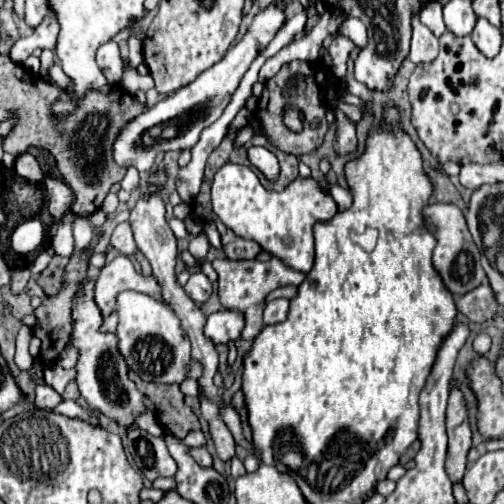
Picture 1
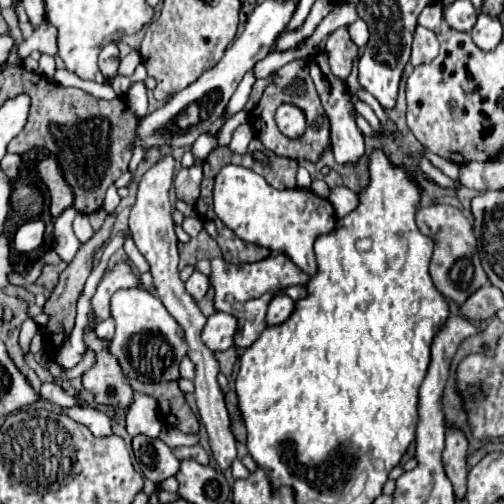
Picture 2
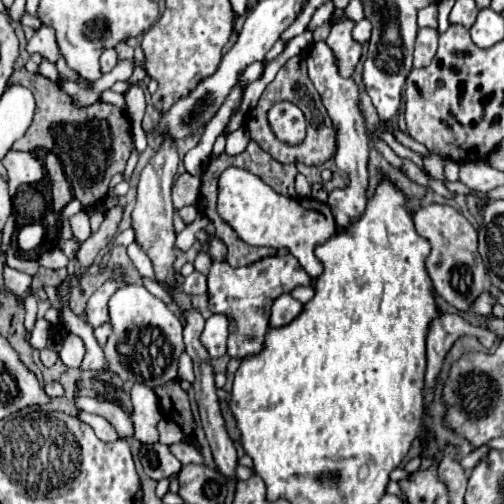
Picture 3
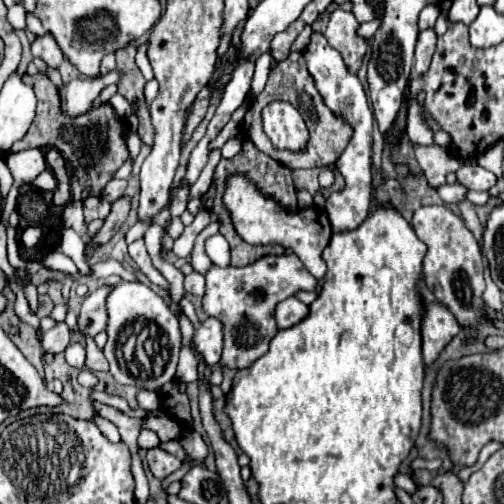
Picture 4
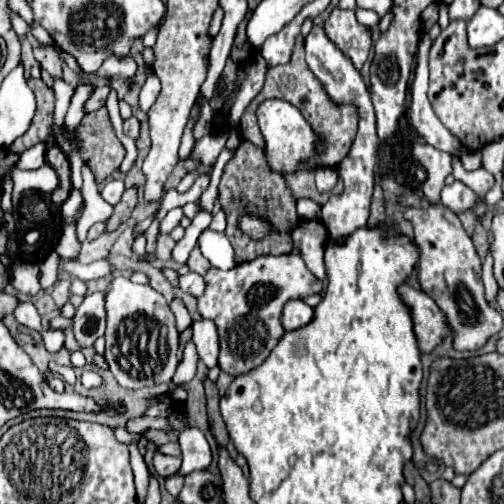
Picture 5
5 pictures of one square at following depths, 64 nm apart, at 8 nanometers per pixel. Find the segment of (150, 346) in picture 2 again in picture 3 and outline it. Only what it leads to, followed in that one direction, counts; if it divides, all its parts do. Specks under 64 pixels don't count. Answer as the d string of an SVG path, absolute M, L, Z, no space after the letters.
M126 284L118 288L110 302L112 334L104 346L110 372L124 382L138 382L148 388L162 386L176 378L178 358L184 352L182 324L168 306L150 294L142 284Z

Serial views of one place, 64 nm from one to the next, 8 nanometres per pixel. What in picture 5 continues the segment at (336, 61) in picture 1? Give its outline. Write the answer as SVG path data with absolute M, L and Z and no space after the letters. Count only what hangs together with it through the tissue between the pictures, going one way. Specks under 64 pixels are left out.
M334 8L324 22L324 30L330 40L354 62L360 70L362 64L368 60L372 48L372 36L366 26L356 20L354 10L340 10Z

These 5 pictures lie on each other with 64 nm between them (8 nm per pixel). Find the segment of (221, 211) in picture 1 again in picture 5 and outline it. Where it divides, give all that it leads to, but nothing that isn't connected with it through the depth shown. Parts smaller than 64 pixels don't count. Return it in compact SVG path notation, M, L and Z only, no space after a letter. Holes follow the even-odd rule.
M242 216L240 218L240 228L242 228L242 232L246 232L254 240L262 238L262 236L266 236L270 232L268 222L264 222L260 218L254 218L254 216ZM312 220L312 222L300 222L294 230L290 230L294 246L300 248L302 260L306 262L308 270L318 278L326 278L326 268L324 268L324 248L326 248L326 238L328 230L322 222Z

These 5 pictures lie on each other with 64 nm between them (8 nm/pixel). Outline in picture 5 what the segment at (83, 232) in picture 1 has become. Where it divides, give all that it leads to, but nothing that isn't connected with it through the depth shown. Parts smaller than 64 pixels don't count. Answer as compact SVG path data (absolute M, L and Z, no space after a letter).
M72 190L70 196L68 196L68 200L62 204L62 214L66 218L66 224L70 224L72 220L78 218L80 204L82 204L82 192L80 190Z

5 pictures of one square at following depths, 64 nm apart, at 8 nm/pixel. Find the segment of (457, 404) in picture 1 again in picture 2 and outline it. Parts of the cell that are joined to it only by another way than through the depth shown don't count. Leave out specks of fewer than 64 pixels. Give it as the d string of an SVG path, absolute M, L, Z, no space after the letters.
M448 430L446 432L446 446L442 452L442 464L448 480L454 486L454 496L456 500L462 500L466 496L466 476L468 476L468 466L466 466L466 452L468 442L460 430Z

